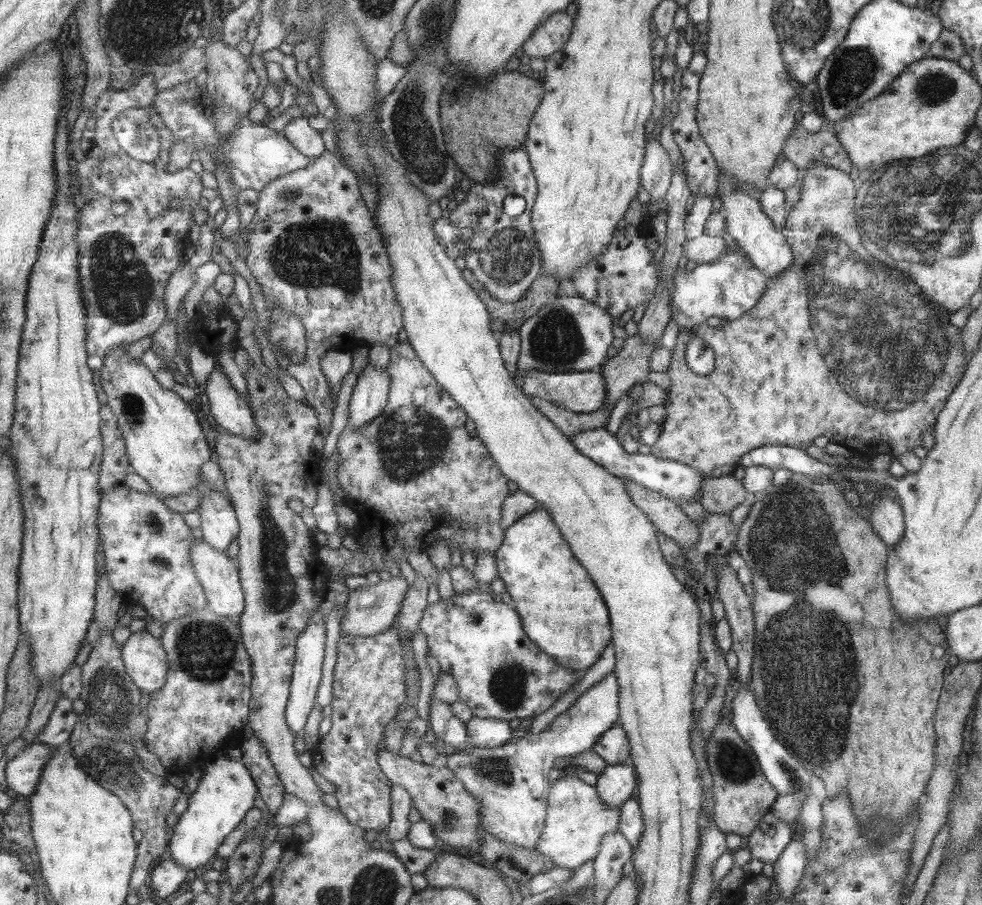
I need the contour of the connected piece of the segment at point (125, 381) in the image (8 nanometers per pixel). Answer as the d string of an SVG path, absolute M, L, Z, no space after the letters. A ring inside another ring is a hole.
M128 346L113 349L105 358L99 375L104 393L108 397L107 403L111 405L118 416L119 426L126 440L126 451L134 474L145 478L155 493L161 498L177 496L193 492L201 482L201 466L211 460L211 451L207 436L201 428L196 409L189 402L185 402L175 391L163 388L155 374L141 362L128 353Z

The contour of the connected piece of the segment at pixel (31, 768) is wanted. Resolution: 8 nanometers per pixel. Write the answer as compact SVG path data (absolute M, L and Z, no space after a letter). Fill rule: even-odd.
M37 742L7 762L4 770L9 791L28 798L35 793L44 766L55 751L56 748Z

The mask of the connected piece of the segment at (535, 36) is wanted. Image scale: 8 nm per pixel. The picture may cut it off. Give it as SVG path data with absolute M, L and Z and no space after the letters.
M565 11L556 12L541 26L538 26L523 46L529 57L547 58L559 52L569 42L575 28L575 18Z

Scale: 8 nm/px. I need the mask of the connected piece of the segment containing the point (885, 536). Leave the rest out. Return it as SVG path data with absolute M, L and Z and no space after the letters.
M875 496L871 505L871 515L868 521L872 529L880 536L881 540L889 547L894 548L904 536L904 513L889 497Z

